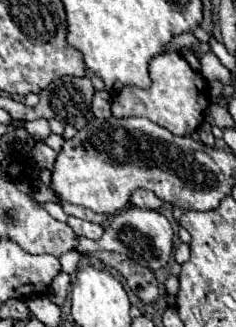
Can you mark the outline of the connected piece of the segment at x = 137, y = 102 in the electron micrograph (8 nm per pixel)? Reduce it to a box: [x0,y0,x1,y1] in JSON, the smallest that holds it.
[112,51,210,135]

